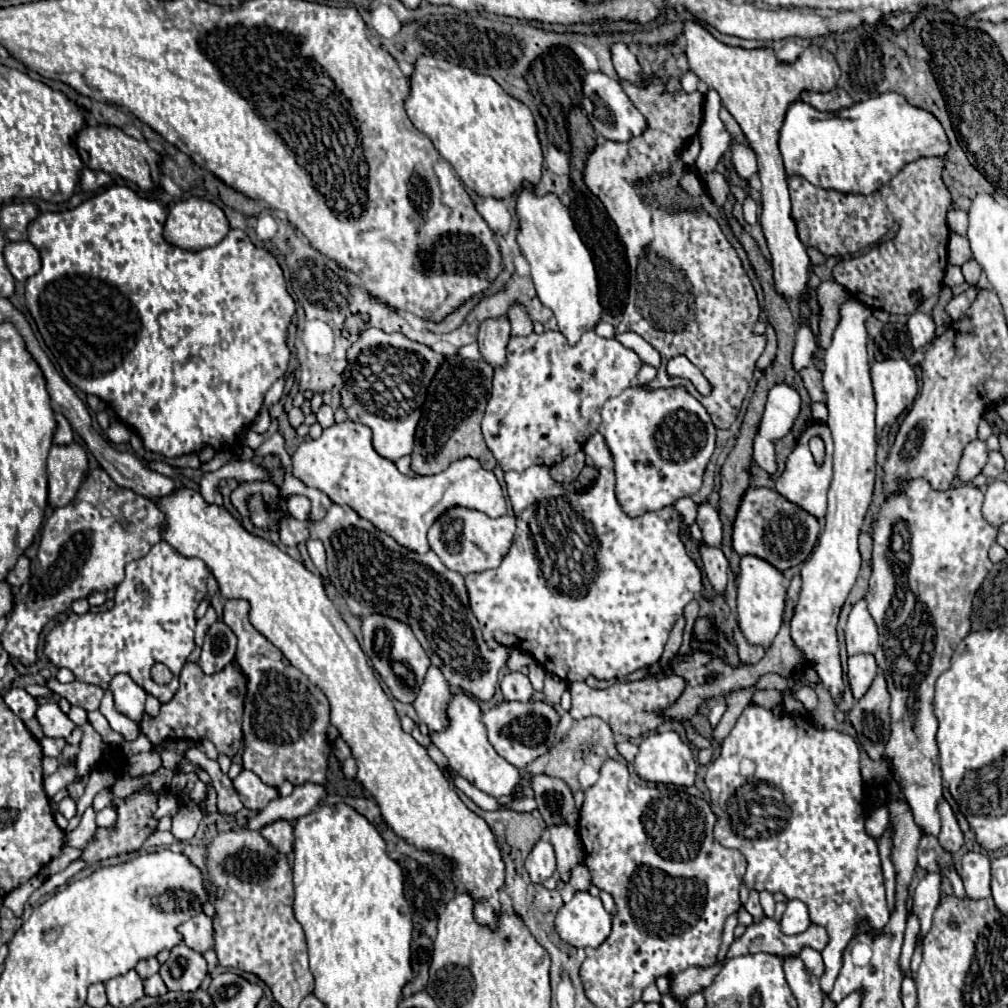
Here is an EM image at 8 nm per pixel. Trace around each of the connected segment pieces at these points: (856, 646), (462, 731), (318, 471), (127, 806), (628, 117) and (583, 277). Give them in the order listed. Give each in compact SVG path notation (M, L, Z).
M861 599L853 605L849 613L849 621L845 627L845 641L847 653L875 653L879 647L879 633L873 617L867 611L867 601Z
M463 691L453 693L445 707L447 725L443 731L431 733L431 741L447 757L451 769L457 775L461 775L463 779L467 779L469 783L473 783L475 787L479 787L481 791L485 791L493 797L501 797L501 795L509 795L509 793L513 795L519 789L519 781L521 781L519 769L495 753L495 749L491 747L491 743L487 739L487 729L481 721L481 715L483 713L481 713L481 707L475 697L471 697L469 693L463 693Z
M345 419L343 423L333 423L331 427L323 429L319 439L311 439L311 441L301 443L299 449L293 455L293 473L305 485L323 491L337 505L349 505L355 513L359 513L359 517L371 521L377 529L391 535L399 545L403 545L405 549L417 551L417 553L427 553L429 551L427 529L449 507L463 505L463 507L469 507L469 509L483 511L489 517L501 517L501 515L507 514L506 498L499 481L495 479L495 475L491 471L483 469L477 459L471 459L471 457L459 459L459 461L451 463L445 471L441 471L437 475L431 475L431 477L421 477L421 475L405 477L397 471L393 461L383 459L373 449L371 429L367 429L367 425L359 425L351 419Z
M133 795L133 797L127 797L125 803L117 809L117 815L119 815L117 831L99 829L97 835L95 835L95 839L83 849L83 859L85 859L89 865L95 865L97 861L115 857L115 855L119 855L119 853L137 851L137 849L141 847L141 843L155 831L157 821L151 819L151 813L155 811L155 807L157 807L155 795Z
M587 71L583 79L583 101L581 107L585 109L591 125L603 139L611 141L629 141L631 137L643 133L645 119L635 109L635 105L629 101L629 97L623 93L617 79L611 79L603 71Z
M521 189L515 211L519 217L517 243L531 265L531 279L535 283L537 295L541 303L555 313L559 331L569 339L571 345L575 345L579 337L587 329L593 329L601 317L597 273L591 253L583 245L569 209L555 193L535 195L529 189Z

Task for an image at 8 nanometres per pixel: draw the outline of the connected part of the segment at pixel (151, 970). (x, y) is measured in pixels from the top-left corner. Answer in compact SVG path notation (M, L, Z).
M149 957L149 959L139 961L137 967L135 967L135 971L139 973L141 979L147 979L147 977L155 975L155 973L159 971L159 961L157 961L157 957Z

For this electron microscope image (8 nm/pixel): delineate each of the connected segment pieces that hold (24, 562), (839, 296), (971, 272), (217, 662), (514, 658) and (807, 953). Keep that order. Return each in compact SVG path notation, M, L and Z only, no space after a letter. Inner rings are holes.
M21 555L19 561L15 563L15 567L9 571L7 583L13 585L13 587L19 587L27 581L27 577L29 577L29 559L25 555Z
M823 281L817 287L817 303L821 307L817 343L821 349L827 349L831 345L831 333L839 321L839 305L847 297L849 297L849 293L841 285L837 285L835 281Z
M969 259L967 263L963 263L963 265L961 265L961 271L963 271L965 281L967 281L969 285L977 285L977 281L979 281L979 273L981 273L981 267L979 267L979 263L977 263L975 259Z
M217 621L207 631L207 637L201 649L199 667L207 675L223 671L227 665L233 663L235 649L237 649L237 637L223 621Z
M513 651L511 653L511 657L509 657L509 661L507 661L507 667L511 669L511 671L521 671L523 667L527 667L527 665L531 665L531 663L535 663L535 659L529 655L529 653L523 653L523 651Z
M803 947L801 953L799 953L799 957L803 959L803 963L805 963L817 977L823 975L823 959L821 959L821 953L819 953L819 951L815 951L815 949L811 949L811 947Z

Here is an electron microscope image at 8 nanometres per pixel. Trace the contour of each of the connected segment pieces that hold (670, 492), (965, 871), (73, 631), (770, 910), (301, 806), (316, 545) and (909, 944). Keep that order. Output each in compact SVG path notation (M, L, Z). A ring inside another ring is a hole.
M631 387L631 389L625 389L619 397L609 399L609 401L603 405L601 417L603 417L603 421L601 421L599 431L601 431L603 437L607 439L607 445L609 445L609 449L611 449L611 455L613 455L613 459L615 459L617 499L619 499L621 507L625 509L625 513L629 513L631 517L637 517L637 515L641 515L641 513L645 513L645 511L655 511L655 509L673 505L679 497L683 497L683 495L693 495L693 493L699 491L705 465L707 465L707 461L709 461L709 457L713 455L713 449L715 449L715 425L711 423L711 417L709 417L707 411L703 409L703 405L701 405L695 397L691 397L685 389L673 387L673 389L653 389L653 391L645 391L643 387Z
M969 851L961 859L961 879L969 899L983 899L991 895L989 857L977 851Z
M161 541L151 547L151 551L131 561L125 567L125 581L115 591L115 607L111 611L103 613L85 613L85 615L69 615L65 623L57 625L49 635L45 643L45 655L49 661L57 667L67 667L75 673L77 681L93 683L103 689L107 689L109 681L117 673L127 673L135 683L139 683L147 693L157 697L161 703L169 701L179 685L179 671L183 663L187 661L189 653L195 649L193 631L195 631L195 609L203 595L207 593L207 565L197 557L183 557L177 549L173 549L167 541ZM153 663L163 663L171 669L173 679L169 685L157 685L149 671Z
M761 891L759 895L761 895L761 907L763 907L765 915L773 917L775 915L775 899L773 899L773 895L769 891Z
M307 783L307 785L297 785L289 797L277 797L273 799L263 811L259 811L245 827L249 829L261 829L267 823L273 823L277 819L287 819L295 821L297 817L303 817L317 809L325 801L325 785L319 783Z
M309 539L306 542L306 546L311 560L319 567L323 581L329 585L331 581L329 581L329 573L327 573L326 551L322 541L317 539Z
M911 913L909 919L907 919L905 943L903 943L903 953L901 953L901 971L903 971L905 975L909 973L909 963L911 963L911 955L913 955L913 949L915 949L917 933L919 933L919 919L917 919L915 913Z

